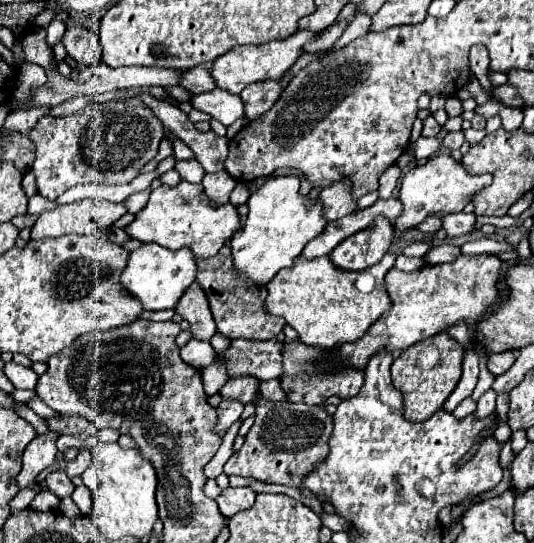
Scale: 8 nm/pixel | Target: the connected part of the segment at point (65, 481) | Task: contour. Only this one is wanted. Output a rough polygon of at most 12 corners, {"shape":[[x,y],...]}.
{"shape":[[52,471],[46,485],[60,499],[74,491],[64,471]]}

